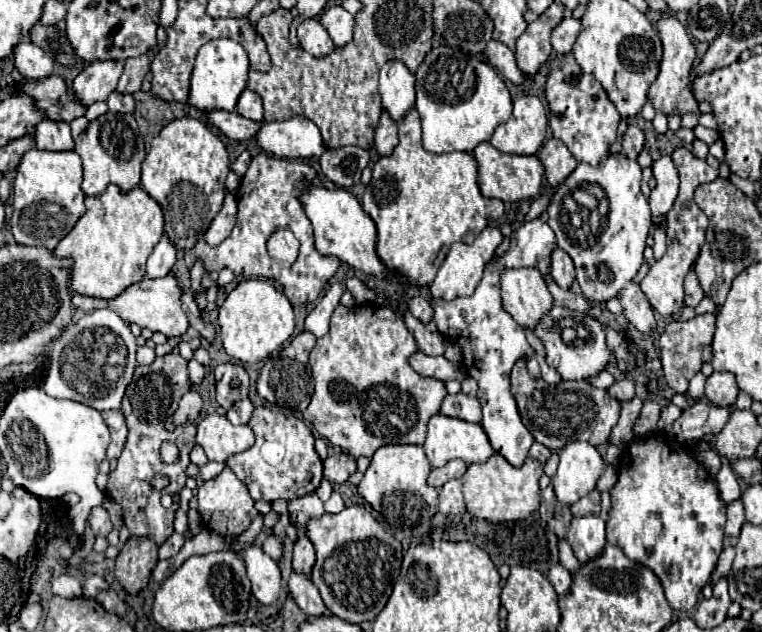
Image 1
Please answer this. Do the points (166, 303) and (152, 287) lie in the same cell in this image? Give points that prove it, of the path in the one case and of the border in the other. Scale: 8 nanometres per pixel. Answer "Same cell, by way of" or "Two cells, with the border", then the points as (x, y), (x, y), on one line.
Same cell, by way of (159, 293)

